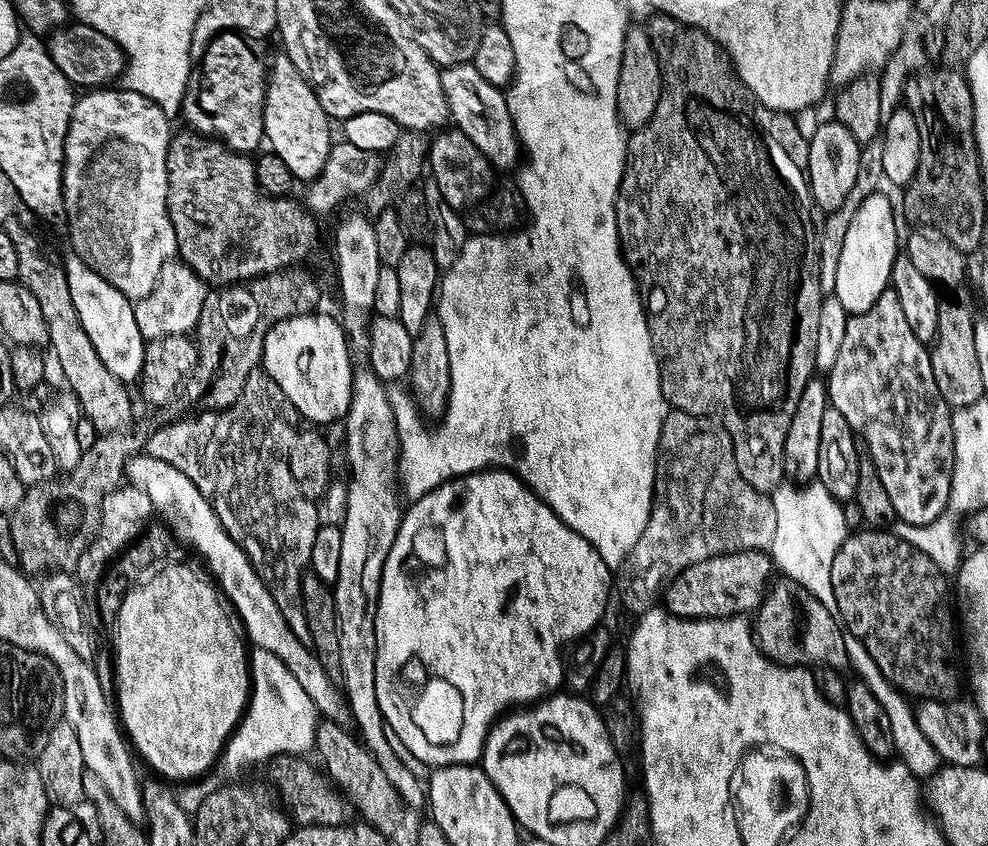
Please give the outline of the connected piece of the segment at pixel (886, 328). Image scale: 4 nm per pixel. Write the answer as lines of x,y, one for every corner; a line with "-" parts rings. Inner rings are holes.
892,287
881,294
870,310
849,315
838,358
826,374
826,383
830,407
841,412
842,418
850,422
852,431
862,441
866,454
878,470
878,478
882,478
882,486
886,486
886,494
890,494
890,502
894,502
897,521
905,520
905,525
919,526
937,520
948,507
952,489
953,409
948,407
946,398
938,394
931,351
914,338
914,330
906,323
898,294

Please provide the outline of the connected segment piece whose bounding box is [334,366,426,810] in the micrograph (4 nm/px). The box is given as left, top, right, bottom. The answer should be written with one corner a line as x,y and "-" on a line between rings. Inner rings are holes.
361,366
353,371
352,401
346,417
348,472
352,475
352,481
348,484
348,501
344,504
344,524
339,525
340,548
334,553
334,602
338,610
342,661
339,683
343,697
348,701
351,719
356,719
361,732
359,735
368,751
375,756
382,770
386,770
386,778
390,778
400,797
412,808
420,810
426,804
425,785
407,769
398,755
378,706
378,690
374,690
374,658
378,658
376,615
382,570
386,566
390,546
394,546
402,515
401,497
397,492
400,443
388,394
389,389
372,373
371,368

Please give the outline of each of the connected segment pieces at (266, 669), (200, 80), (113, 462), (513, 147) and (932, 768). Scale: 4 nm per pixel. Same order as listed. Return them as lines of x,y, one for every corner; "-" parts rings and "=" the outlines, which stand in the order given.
256,648
250,656
250,699
246,711
222,752
222,764
232,772
263,765
281,754
304,754
316,742
318,713
310,694
274,654
=
237,31
218,33
218,35
213,38
209,44
209,48
205,52
205,56
198,63
198,71
195,73
194,78
188,81
188,88
184,92
184,100
180,103
180,111
182,113
182,120
188,123
185,125
187,125
191,131
209,138
215,137
221,144
227,144
234,152
252,154
261,147
259,144
262,144
264,140
264,99
266,98
266,90
268,89
268,68
266,67
266,60
263,60
247,42
249,43
249,41
=
135,428
119,434
104,434
97,444
89,443
80,453
80,465
68,479
72,484
57,478
33,484
25,491
18,510
10,514
14,548
19,567
25,573
47,574
53,570
75,569
78,558
82,558
93,536
100,531
100,511
106,494
121,487
125,479
124,465
141,451
146,432
=
470,62
443,67
440,85
446,95
449,119
460,132
478,147
493,169
508,170
519,163
522,145
510,118
507,95
497,86
485,80
=
845,631
844,637
851,671
854,670
858,674
857,679
873,691
878,702
881,703
886,714
889,715
890,727
893,729
895,755
917,779
926,780
942,766
938,750
934,750
934,746
922,734
922,730
920,730
920,726
917,724
915,711
911,704
909,706
908,703
910,702
907,700
907,697
899,689
893,687
891,682
878,669
877,663
870,657
866,648
852,634

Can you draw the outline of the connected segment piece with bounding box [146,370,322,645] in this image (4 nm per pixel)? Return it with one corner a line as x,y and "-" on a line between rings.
256,370
252,373
250,380
254,386
256,383
256,392
247,388
242,396
231,401
226,408
204,410
201,411
201,416
188,416
185,420
176,420
173,424
162,425
153,436
151,433
147,437
146,452
147,455
154,458
162,458
162,462
170,462
170,466
182,470
182,474
186,474
186,478
190,478
190,482
194,482
198,486
200,493
212,503
212,509
214,514
218,514
220,525
228,531
232,541
248,555
248,560
254,566
258,578
262,578
266,590
270,590
270,598
274,598
278,610
282,610
282,618
286,618
286,626
290,626
290,630
294,630
294,638
298,638
298,642
311,645
310,625
306,622
306,610
302,610
302,578
309,571
314,550
314,538
322,526
322,520
320,520
319,510
316,509
319,508
317,501
306,498
306,494
302,494
302,490
298,490
298,482
294,482
294,474
290,474
288,455
290,454
290,442
294,442
298,431
298,425
296,425
298,413
296,407
290,402
290,398
286,398
286,394
282,394
282,386
278,386
278,382
274,382
274,378
270,378
262,370

